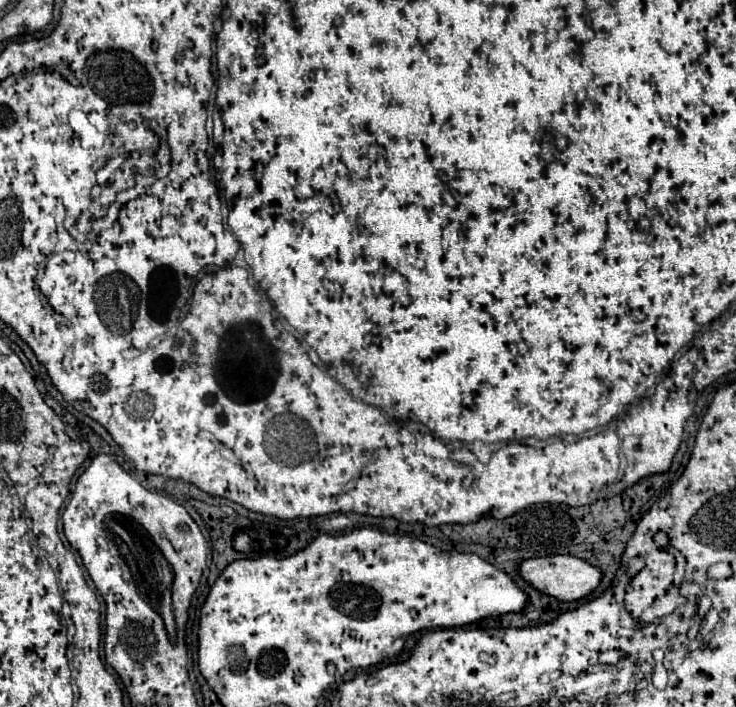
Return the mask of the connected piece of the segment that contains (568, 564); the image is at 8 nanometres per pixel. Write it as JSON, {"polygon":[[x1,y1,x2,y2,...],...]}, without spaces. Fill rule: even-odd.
{"polygon":[[547,556,547,558,531,558,521,562,519,566,519,574,521,578,531,584,535,590,539,590,541,594,553,596,561,602,571,602,571,600,579,600,587,594,591,594,601,580,601,572,597,568,593,568,591,564,587,564,585,560,579,560,575,556]]}

